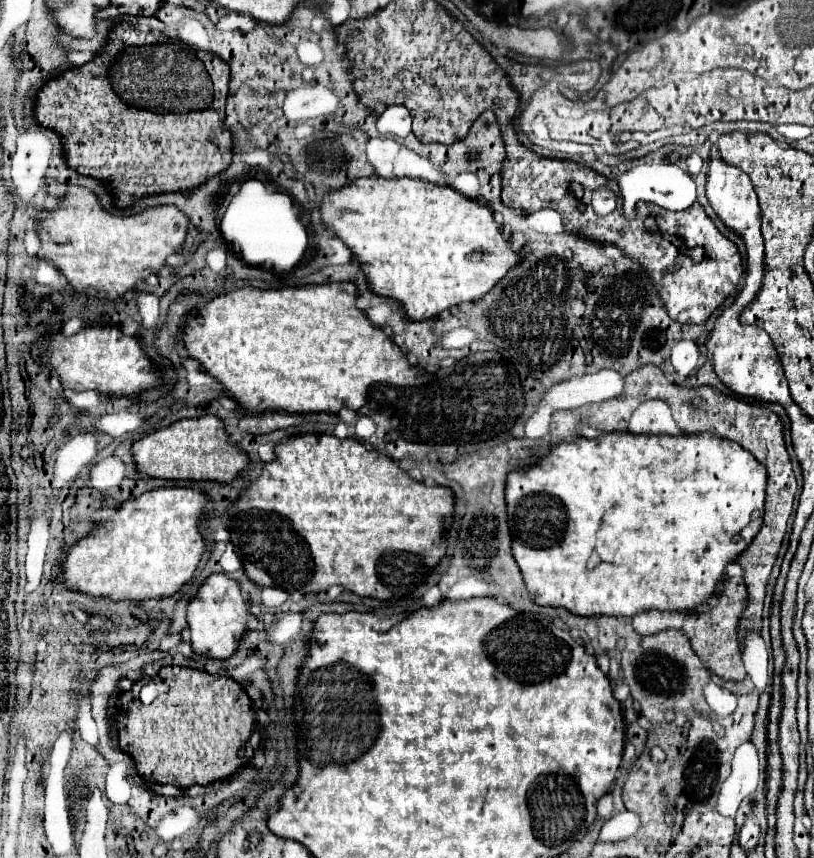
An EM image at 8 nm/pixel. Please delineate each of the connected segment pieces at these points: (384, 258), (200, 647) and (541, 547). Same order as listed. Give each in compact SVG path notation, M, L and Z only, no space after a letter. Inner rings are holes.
M365 177L353 183L349 181L323 199L321 219L327 227L335 229L337 237L355 253L373 293L401 301L407 309L407 317L413 321L437 317L441 311L459 303L479 301L525 257L523 251L513 249L511 239L503 237L487 205L461 195L449 185L433 185L421 179Z
M223 573L211 575L187 609L187 621L191 629L191 647L197 655L213 657L213 659L229 659L237 651L237 643L247 633L247 619L249 619L249 601L245 601L241 587L235 579L227 579Z
M607 433L595 439L581 437L577 443L559 443L551 455L543 457L541 463L529 471L515 471L507 477L507 513L513 531L513 557L523 573L529 595L537 605L565 607L573 615L613 615L613 617L635 617L643 611L663 613L685 613L705 605L717 593L719 583L729 563L733 563L755 539L763 525L767 495L767 471L757 459L745 451L739 443L719 439L711 433L695 435L631 435L631 433Z

